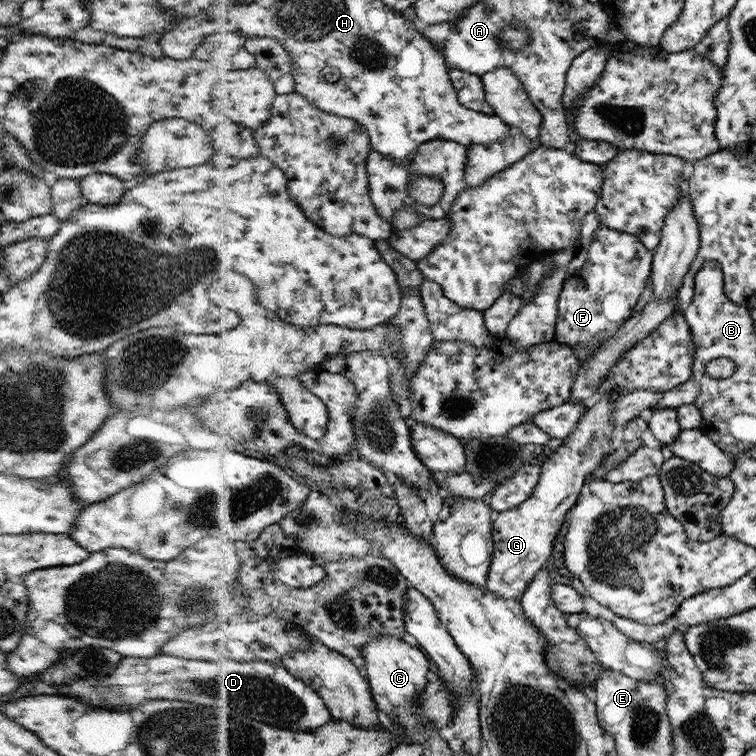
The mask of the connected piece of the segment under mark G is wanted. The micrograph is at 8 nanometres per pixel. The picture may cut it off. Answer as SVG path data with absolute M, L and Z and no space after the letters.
M606 392L599 402L587 408L574 432L540 467L541 478L530 498L509 511L499 512L500 516L492 526L493 560L484 586L488 592L506 600L524 595L529 583L533 582L534 574L551 560L554 540L580 496L586 472L592 474L592 470L604 462L604 446L611 442L610 432L612 427L616 427L610 422L610 413L615 410L620 397L622 394Z

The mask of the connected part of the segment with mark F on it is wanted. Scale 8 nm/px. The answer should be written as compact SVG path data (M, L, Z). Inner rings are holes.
M604 226L596 229L593 235L592 243L590 244L590 247L587 251L586 264L582 268L580 268L574 276L570 277L563 283L563 289L561 294L559 295L559 300L557 303L559 313L555 324L554 340L558 341L559 343L563 343L564 345L569 345L570 347L575 344L582 344L582 346L586 346L586 344L588 344L588 346L590 346L592 350L598 351L602 347L602 344L604 344L604 340L598 340L599 333L604 332L608 337L614 335L615 332L618 331L618 328L622 327L622 324L625 324L626 320L629 320L634 315L633 311L635 310L640 295L642 294L642 290L644 290L644 287L646 286L647 278L651 276L653 264L653 253L649 249L646 249L644 245L642 245L641 238L639 238L638 236L634 236L634 234L629 234L626 232L619 232L618 229L611 229Z

